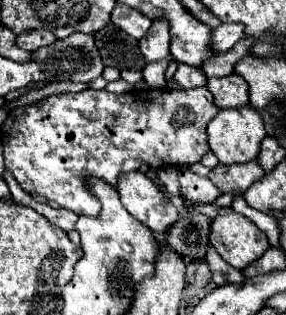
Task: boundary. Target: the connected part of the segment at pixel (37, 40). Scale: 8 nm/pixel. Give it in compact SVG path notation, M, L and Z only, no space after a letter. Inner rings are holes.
M31 30L31 32L25 32L25 34L19 34L17 36L17 46L25 48L25 50L37 50L37 48L43 48L43 46L51 46L55 44L55 36L47 30Z

